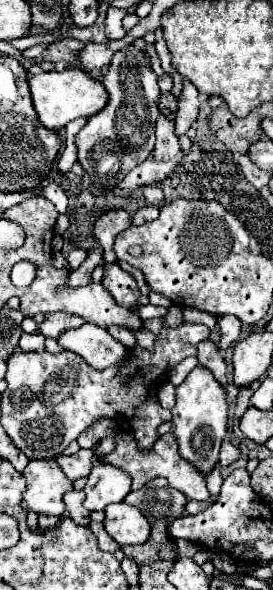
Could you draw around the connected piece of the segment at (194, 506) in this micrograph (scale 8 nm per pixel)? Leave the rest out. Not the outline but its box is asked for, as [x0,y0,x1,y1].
[185,496,217,514]

